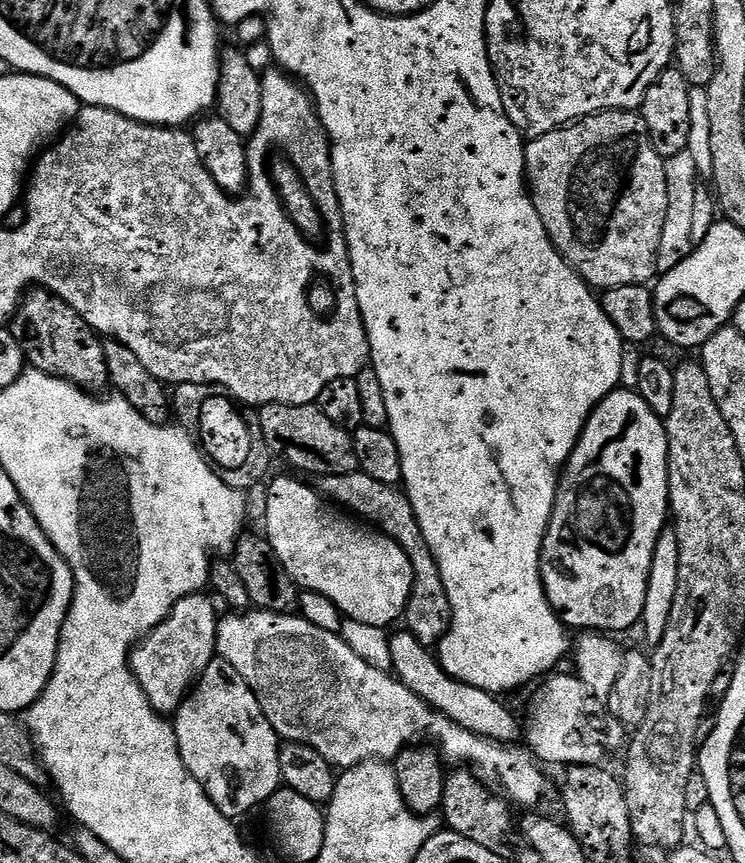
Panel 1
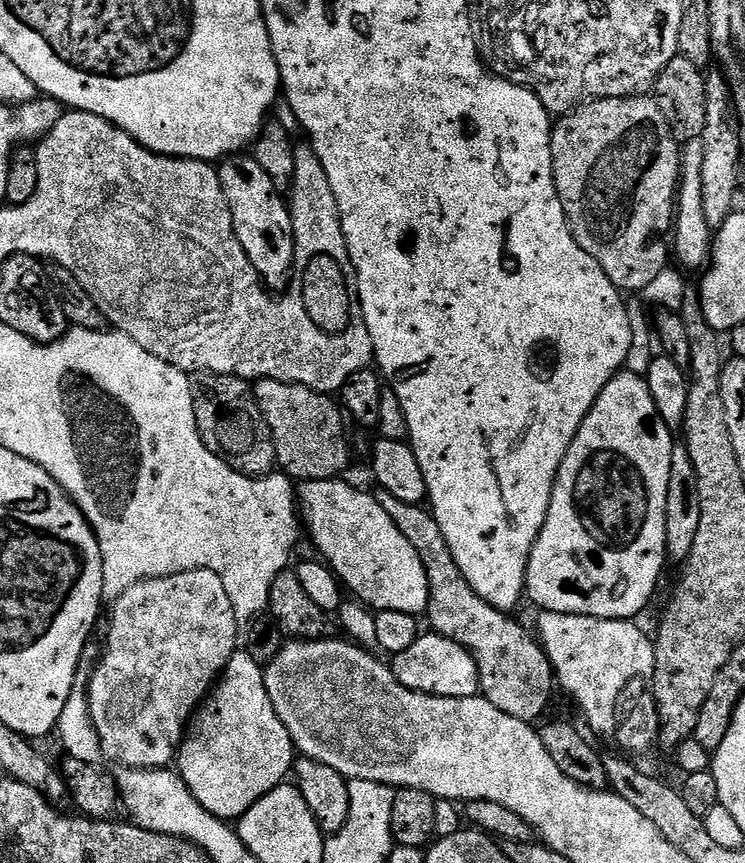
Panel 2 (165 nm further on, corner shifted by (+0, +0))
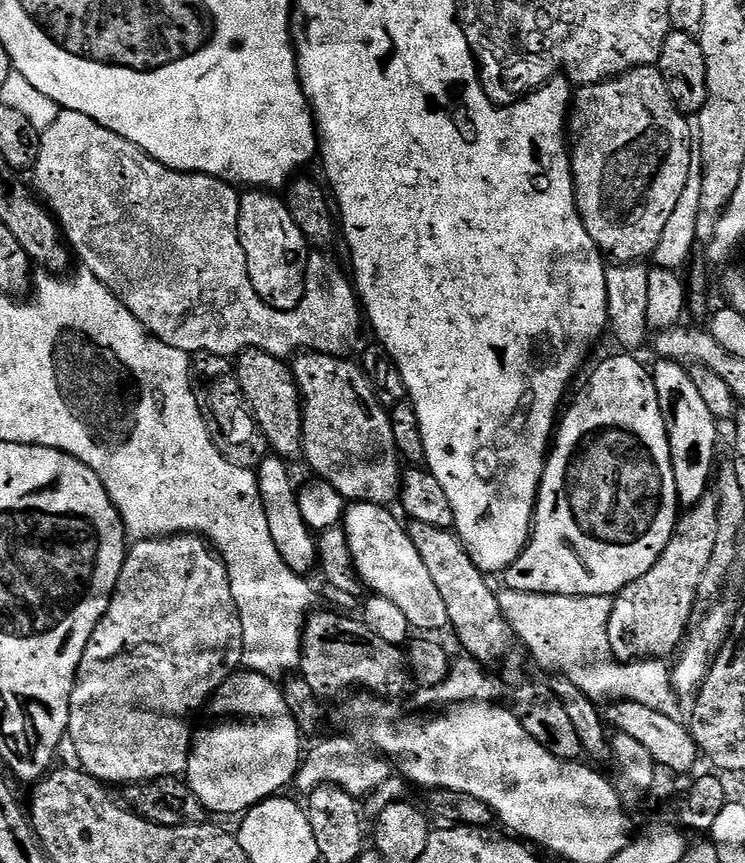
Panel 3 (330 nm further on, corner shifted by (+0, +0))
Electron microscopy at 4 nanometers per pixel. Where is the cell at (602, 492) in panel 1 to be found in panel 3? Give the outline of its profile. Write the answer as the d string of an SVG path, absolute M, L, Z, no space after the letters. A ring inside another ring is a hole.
M620 354L604 360L592 372L584 393L567 405L562 419L558 424L558 431L554 436L554 443L550 448L550 455L544 465L544 480L540 483L540 494L536 501L536 515L532 526L532 534L528 547L502 573L503 582L507 587L516 591L528 591L534 594L558 594L559 596L610 596L615 597L630 582L642 578L658 562L658 558L672 541L676 529L676 522L682 512L682 505L678 498L678 482L674 476L672 465L672 451L668 441L668 423L664 420L662 406L658 402L658 390L652 381L652 373L643 368L632 354Z

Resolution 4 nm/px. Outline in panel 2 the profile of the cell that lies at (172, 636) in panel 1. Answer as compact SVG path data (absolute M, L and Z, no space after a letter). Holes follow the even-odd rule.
M186 570L173 576L159 576L153 580L143 580L128 590L121 596L115 597L111 601L112 613L108 616L108 637L104 640L104 653L100 656L100 661L96 664L96 669L92 672L92 681L86 684L88 693L88 713L92 719L94 730L100 739L100 751L105 757L117 760L124 768L162 768L167 769L168 764L177 759L180 751L180 743L184 740L184 734L188 727L189 720L192 719L197 708L204 703L209 692L212 691L220 673L230 662L230 658L238 650L236 644L236 615L234 606L230 602L230 594L226 594L226 586L222 586L222 578L214 570Z

